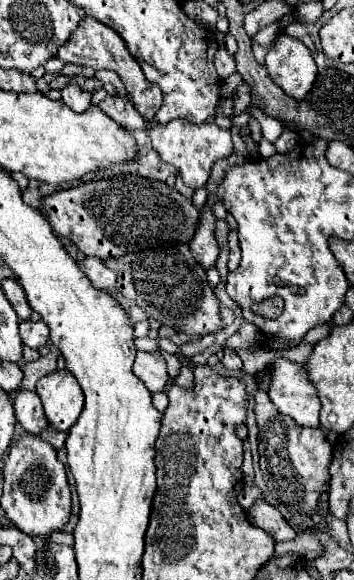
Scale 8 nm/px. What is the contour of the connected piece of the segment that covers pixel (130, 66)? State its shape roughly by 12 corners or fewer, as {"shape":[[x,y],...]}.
{"shape":[[85,16],[59,48],[65,64],[115,70],[147,122],[161,90],[115,30]]}

